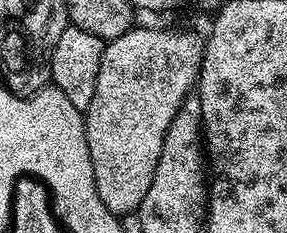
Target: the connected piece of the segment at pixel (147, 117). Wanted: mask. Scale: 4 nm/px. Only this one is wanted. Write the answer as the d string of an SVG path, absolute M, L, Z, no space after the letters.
M133 27L125 31L125 35L117 35L117 39L104 44L101 71L97 71L97 91L93 91L93 103L89 103L83 119L97 195L101 195L101 203L105 203L107 210L116 215L131 215L141 207L141 199L145 199L149 183L153 183L165 131L169 131L169 123L181 103L192 96L203 62L205 41L202 36L183 29L139 28Z

